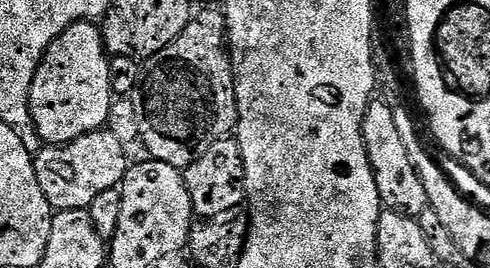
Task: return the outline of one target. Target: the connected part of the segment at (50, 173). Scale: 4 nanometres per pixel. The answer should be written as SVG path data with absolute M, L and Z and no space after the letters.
M109 129L92 131L73 143L44 145L35 152L36 176L46 201L56 211L82 211L91 205L98 193L119 188L128 172L130 158L124 152L124 143Z

